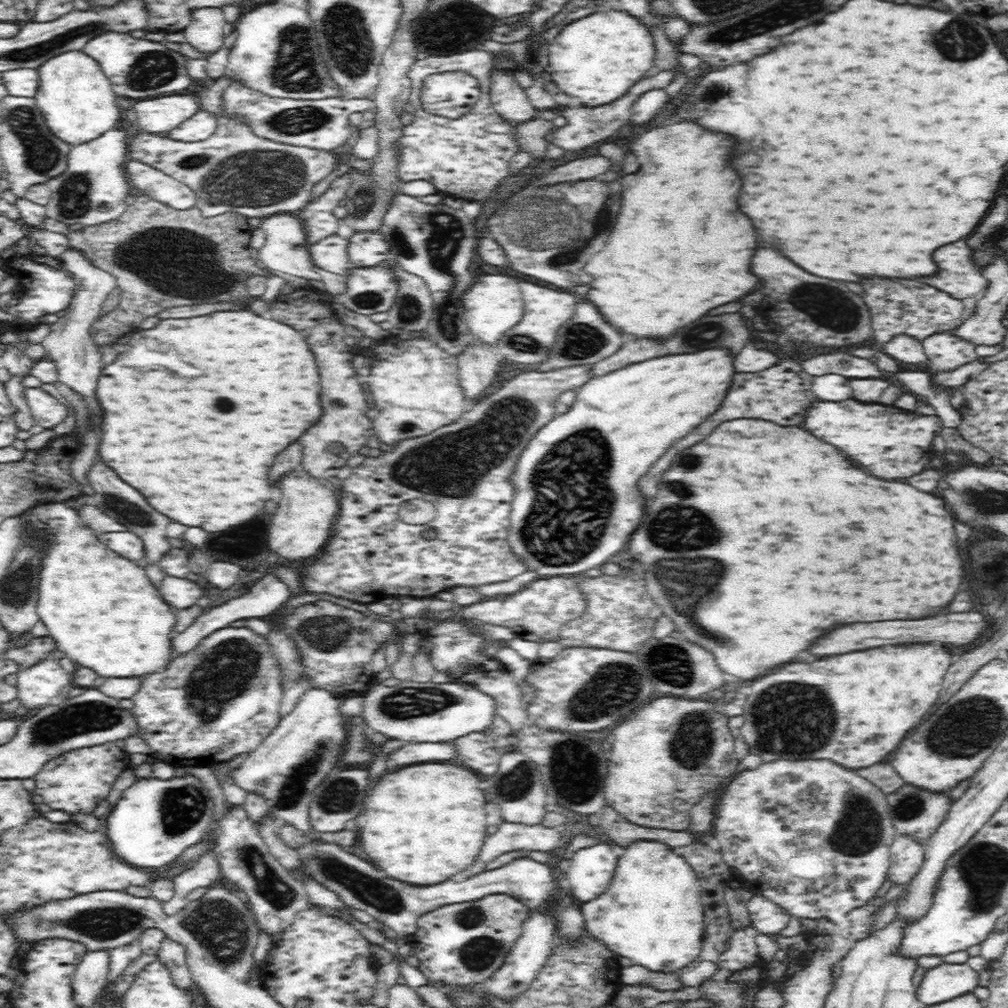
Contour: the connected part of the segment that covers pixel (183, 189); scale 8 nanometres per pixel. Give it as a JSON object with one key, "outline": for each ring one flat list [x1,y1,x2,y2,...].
{"outline":[[127,160,123,169,132,192,147,196,177,211,188,210,196,204,196,196,189,186,157,168,136,160]]}

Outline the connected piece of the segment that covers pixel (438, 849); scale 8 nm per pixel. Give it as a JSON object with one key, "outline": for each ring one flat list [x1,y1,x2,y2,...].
{"outline":[[420,764,420,766,408,766,408,768,402,768,394,774,388,774,384,776,366,796,366,802,364,802,364,814,360,814,358,818,354,819,358,830,356,831,357,840,360,840,360,846,362,846,362,852,366,854,368,862,374,864,376,868,380,868,388,878,397,880,398,882,409,884,410,887,428,887,434,886,434,884,440,884,453,878,460,878,460,875,464,870,467,870,476,860,480,848,482,848,482,842,484,842,484,830,486,830,486,824,484,824,484,794,476,788,478,780,474,774,470,774,468,770,464,768,458,768,458,766,450,766,450,764]]}

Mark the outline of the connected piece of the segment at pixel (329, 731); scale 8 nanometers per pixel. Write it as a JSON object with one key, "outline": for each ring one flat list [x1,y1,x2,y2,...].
{"outline":[[308,689,298,700,294,709,281,719,276,729,270,732,252,752,245,754,243,762,238,768,230,768,227,780,234,786,244,790,247,794,261,796,267,804,269,814,278,818,281,824,287,824,300,831,308,843,326,842,323,832,314,830,310,820,310,801,313,790,320,784,322,778,338,764,338,752,343,748,342,740,345,736,346,717,340,713,340,706,344,699,325,690]]}

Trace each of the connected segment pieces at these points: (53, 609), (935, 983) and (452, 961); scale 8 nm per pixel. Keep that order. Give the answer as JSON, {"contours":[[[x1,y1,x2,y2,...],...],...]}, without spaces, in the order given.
{"contours":[[[64,502,44,503,42,505,38,505,37,508,34,508,34,510,28,514,26,524,33,528,33,533,39,532,39,536,48,538,48,542,46,543,50,544,50,542,60,542,60,544,54,544,52,552,48,552,48,558,50,558,50,560,44,560,44,568,42,568,42,574,40,574,40,590,37,605,40,621,42,621,42,623,46,625,48,631,50,631,49,636,55,640,57,650,63,652,64,656,72,661,75,666,86,666,86,668,93,670,98,677,140,678,140,676,142,676,143,678,148,675,156,675,160,674,160,672,164,672,164,670,166,670,166,668,172,663,172,660,176,659,178,656,177,653,172,650,171,641,171,637,175,633,174,624,176,624,176,616,174,616,172,608,168,608,168,604,164,604,164,600,160,598,160,594,158,594,156,586,146,578,144,568,136,566,134,562,130,562,130,560,126,560,126,558,122,558,122,556,118,556,118,554,114,554,112,550,108,550,100,540,96,540,96,536,94,536,90,530,86,530,86,528,84,528,86,524,84,524,83,520,81,520,78,515,78,508,72,508]],[[942,963,928,969,916,995,927,1007,973,992,977,986,978,974,966,963]],[[492,893,478,900,447,904,419,916,418,930,405,937,405,942,412,946,411,954,420,960,418,969,432,982,444,984,471,985,485,981,503,965,504,956,512,943,522,934,523,922,530,910,522,901,507,894]]]}

